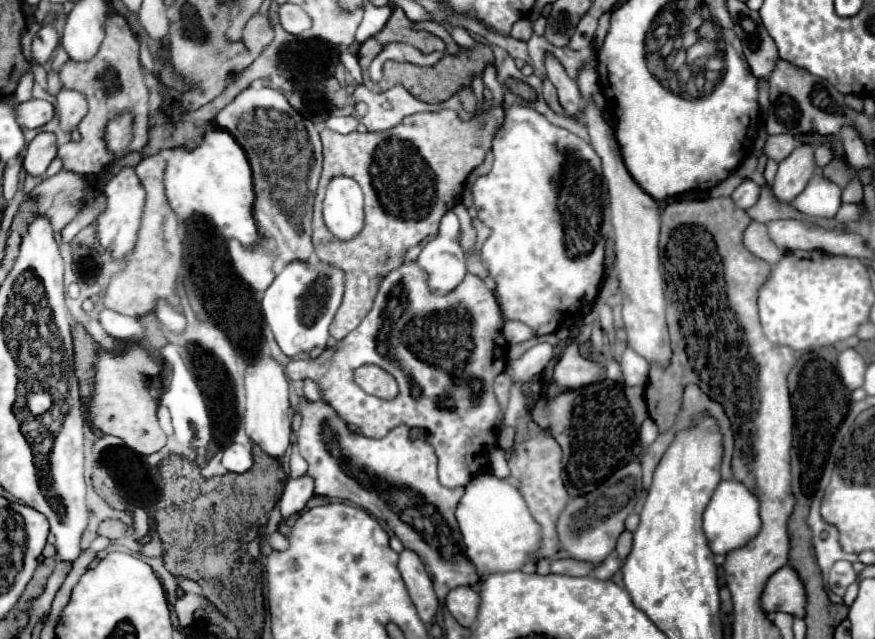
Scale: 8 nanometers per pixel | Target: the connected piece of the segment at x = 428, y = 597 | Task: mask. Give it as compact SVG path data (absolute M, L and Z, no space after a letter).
M402 550L400 552L400 564L398 570L402 574L402 580L406 584L406 590L418 610L418 616L422 622L430 622L438 610L438 598L432 588L432 580L424 570L424 564L420 562L418 554L414 550Z

